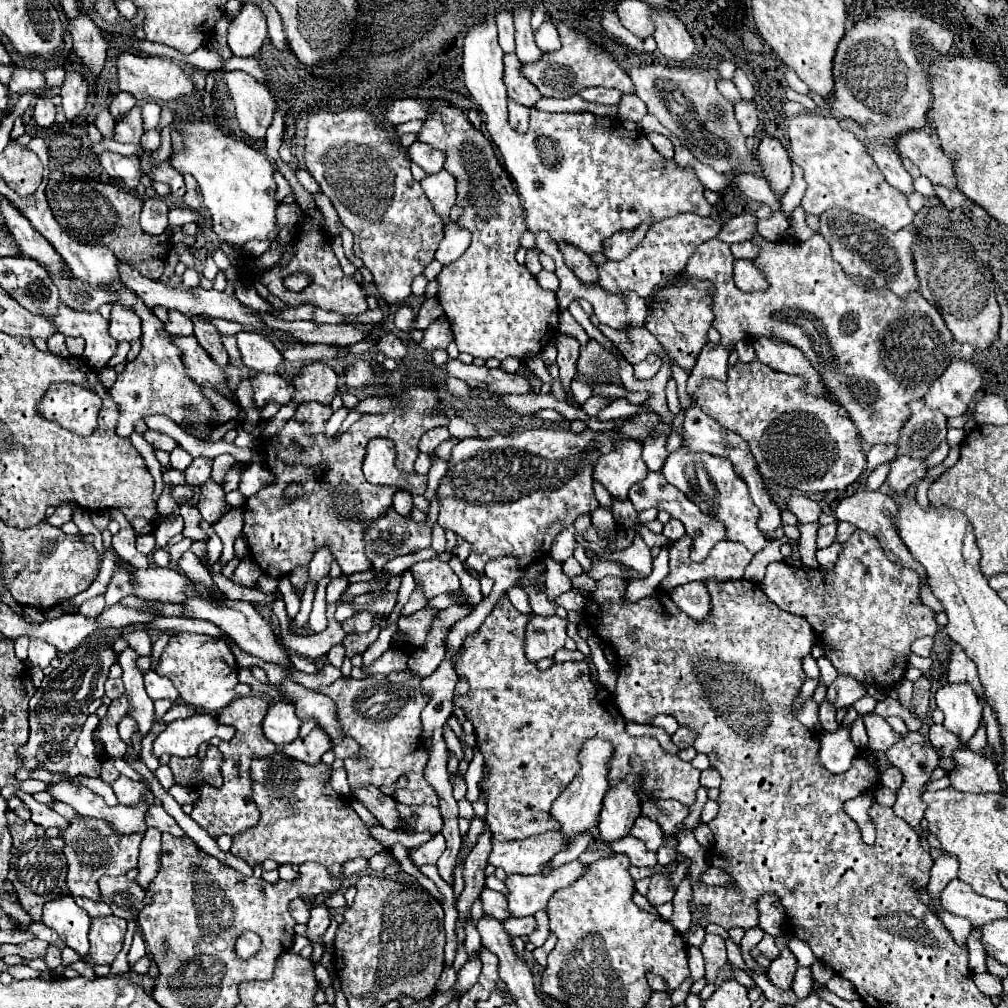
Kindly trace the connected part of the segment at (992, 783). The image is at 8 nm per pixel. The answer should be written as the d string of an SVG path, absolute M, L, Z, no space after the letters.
M967 748L955 752L955 764L955 770L949 774L953 788L973 794L1001 792L999 774L991 758L975 754Z

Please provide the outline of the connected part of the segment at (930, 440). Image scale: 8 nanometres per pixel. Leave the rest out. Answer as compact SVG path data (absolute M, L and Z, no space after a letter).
M913 400L909 404L909 410L911 418L901 430L897 454L911 458L927 458L945 440L947 418L935 408L929 408L923 400Z

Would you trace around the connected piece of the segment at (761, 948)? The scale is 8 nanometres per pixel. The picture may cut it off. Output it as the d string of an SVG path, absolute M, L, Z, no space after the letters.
M765 933L763 939L750 951L750 954L754 959L765 956L773 961L780 954L780 950L775 945L775 938Z

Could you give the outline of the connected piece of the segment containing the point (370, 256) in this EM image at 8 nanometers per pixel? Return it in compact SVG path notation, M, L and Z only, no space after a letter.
M347 108L343 112L315 112L307 118L305 136L305 164L307 172L317 180L321 192L335 206L341 222L355 236L355 256L371 270L375 288L385 302L403 302L411 294L415 276L433 262L435 250L443 238L445 220L433 210L421 184L411 176L405 150L395 136L395 128L381 124L375 114L363 108Z

